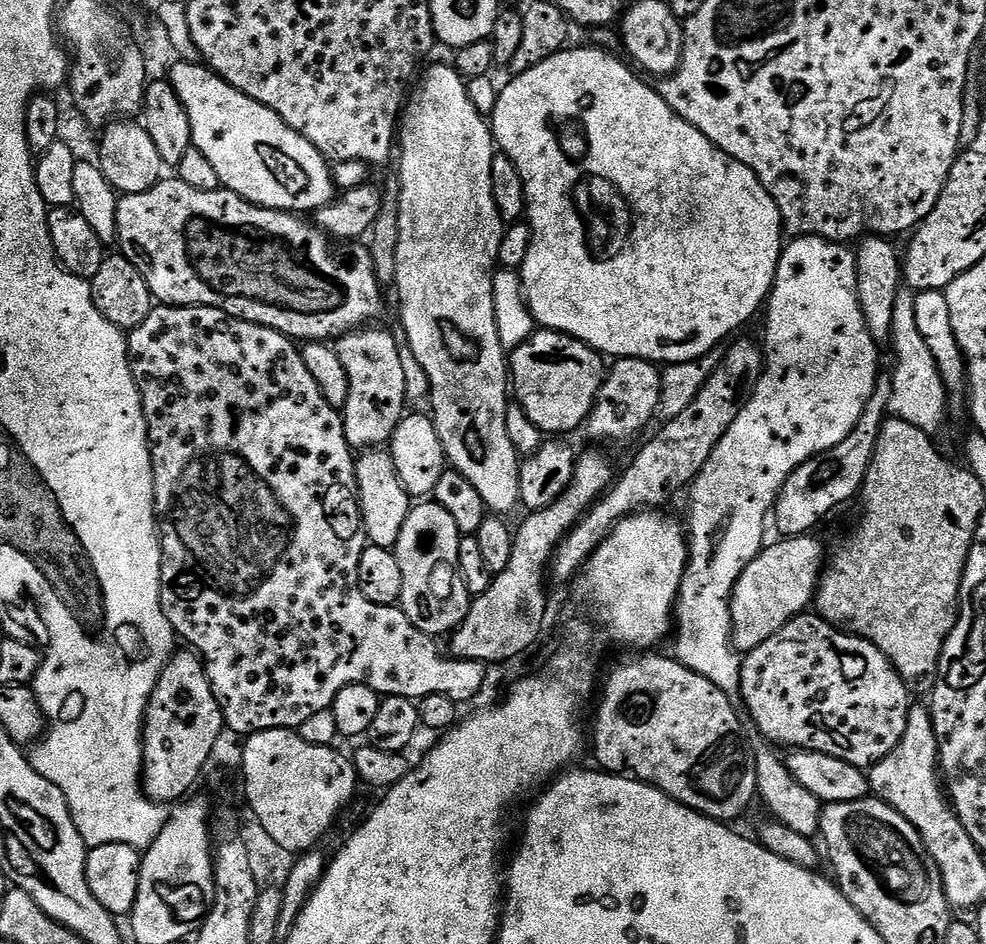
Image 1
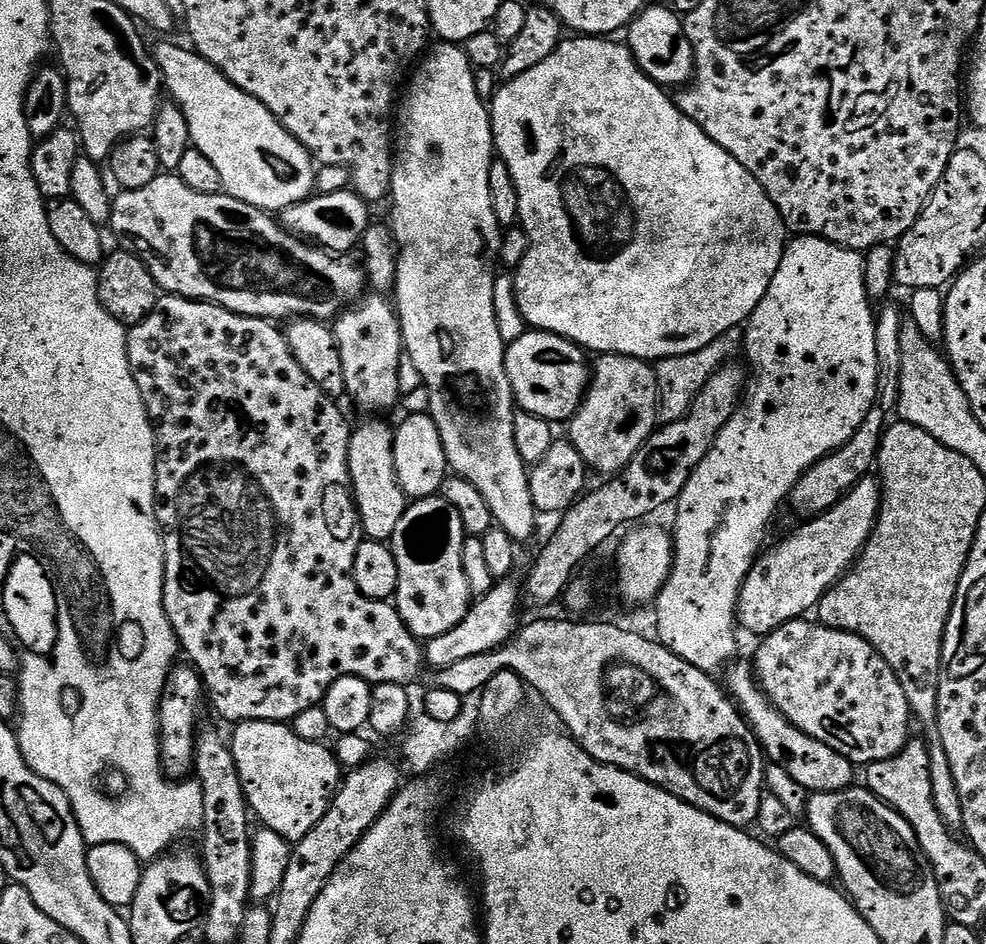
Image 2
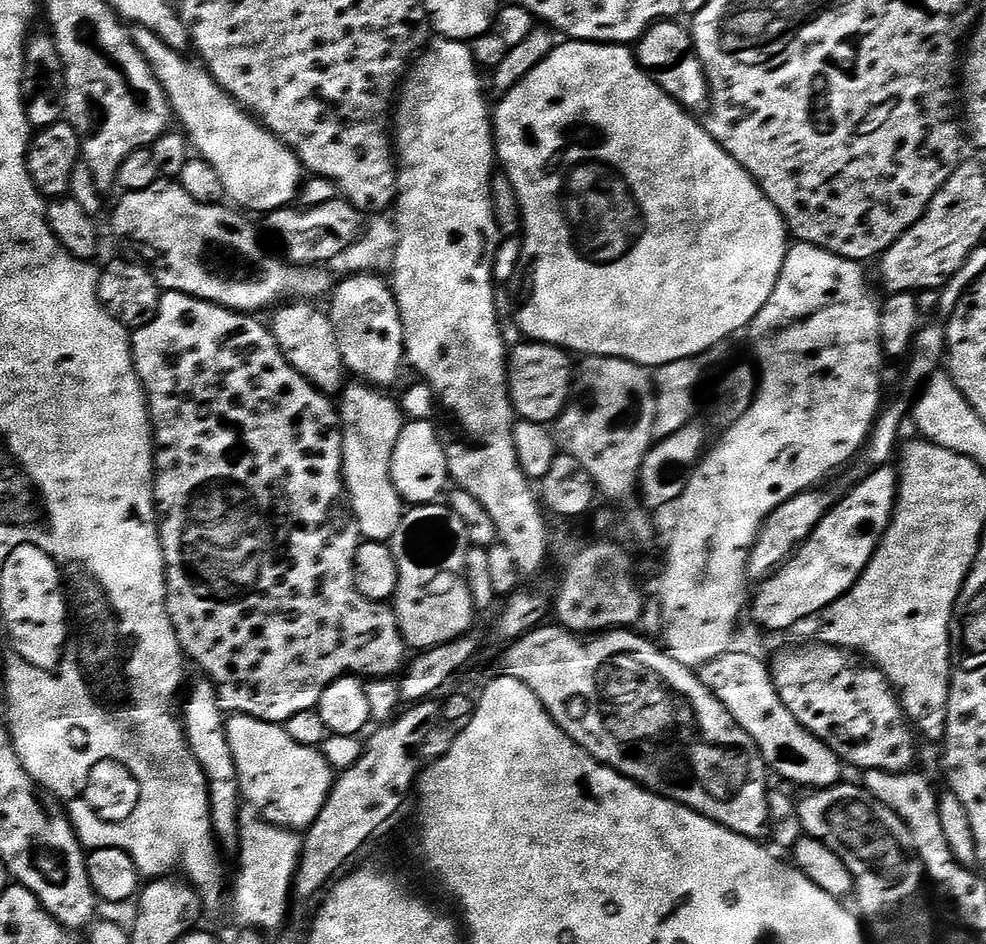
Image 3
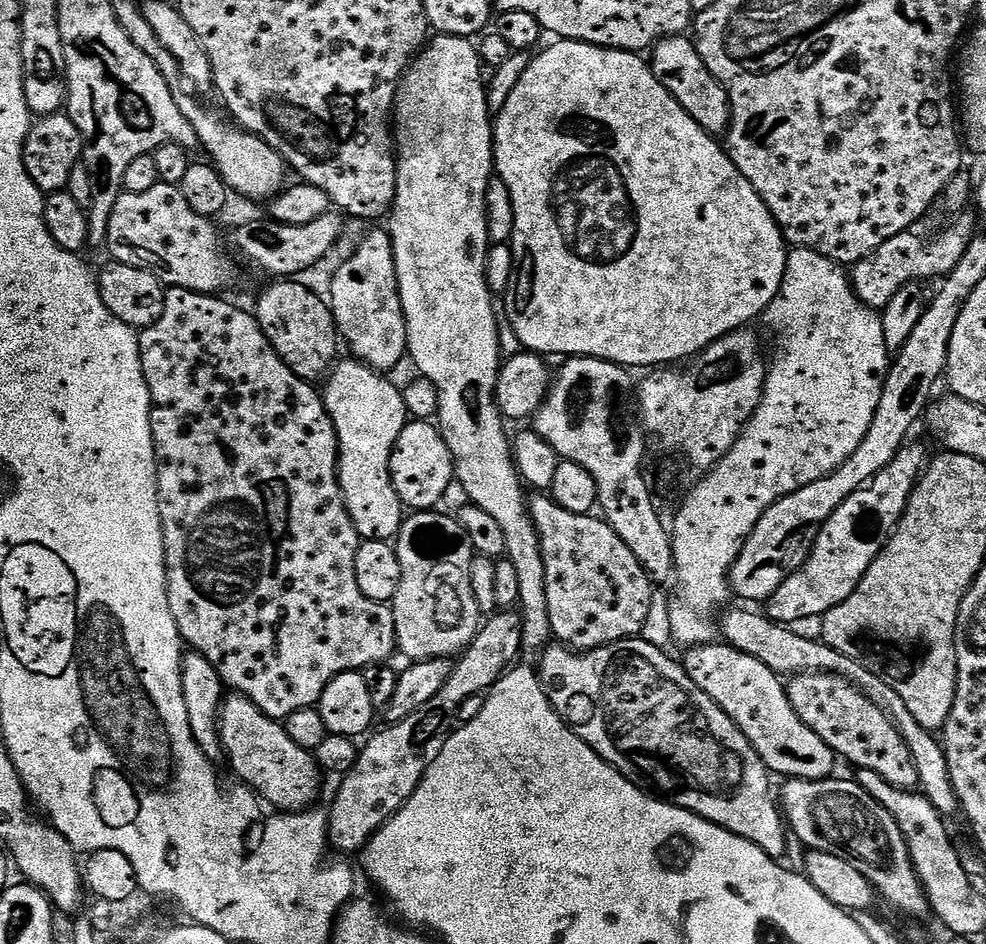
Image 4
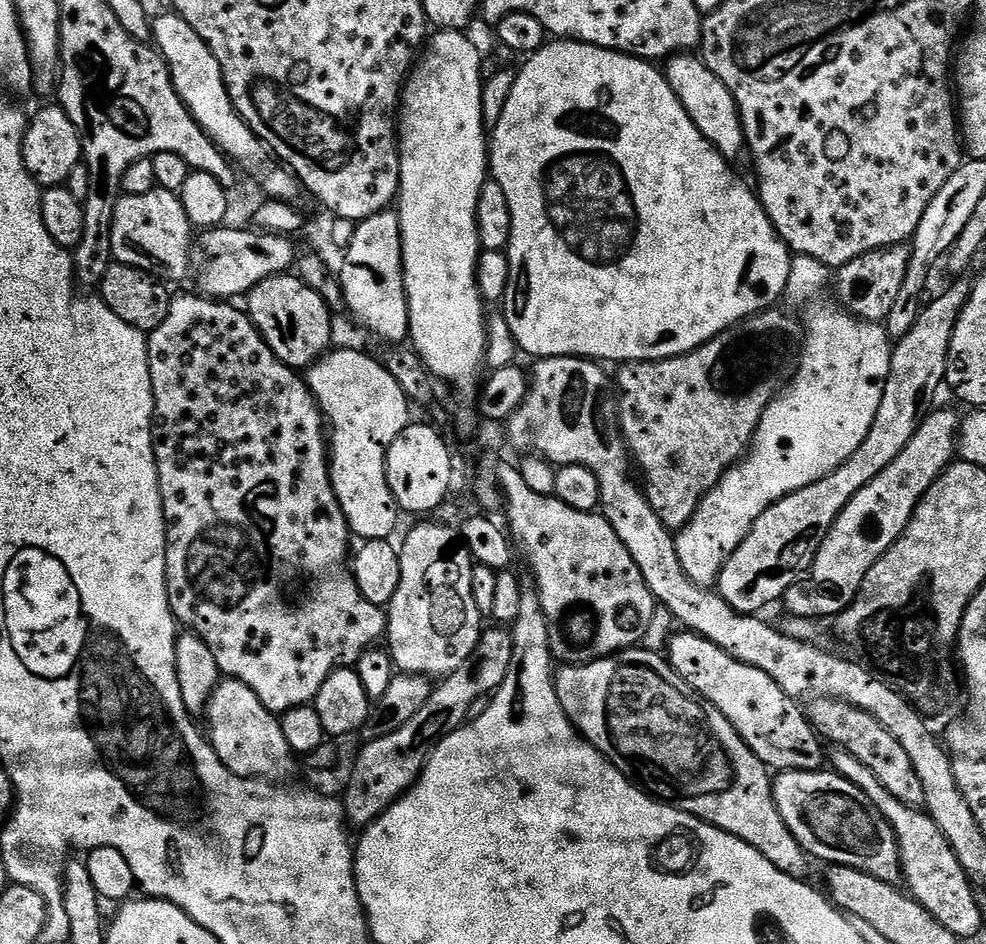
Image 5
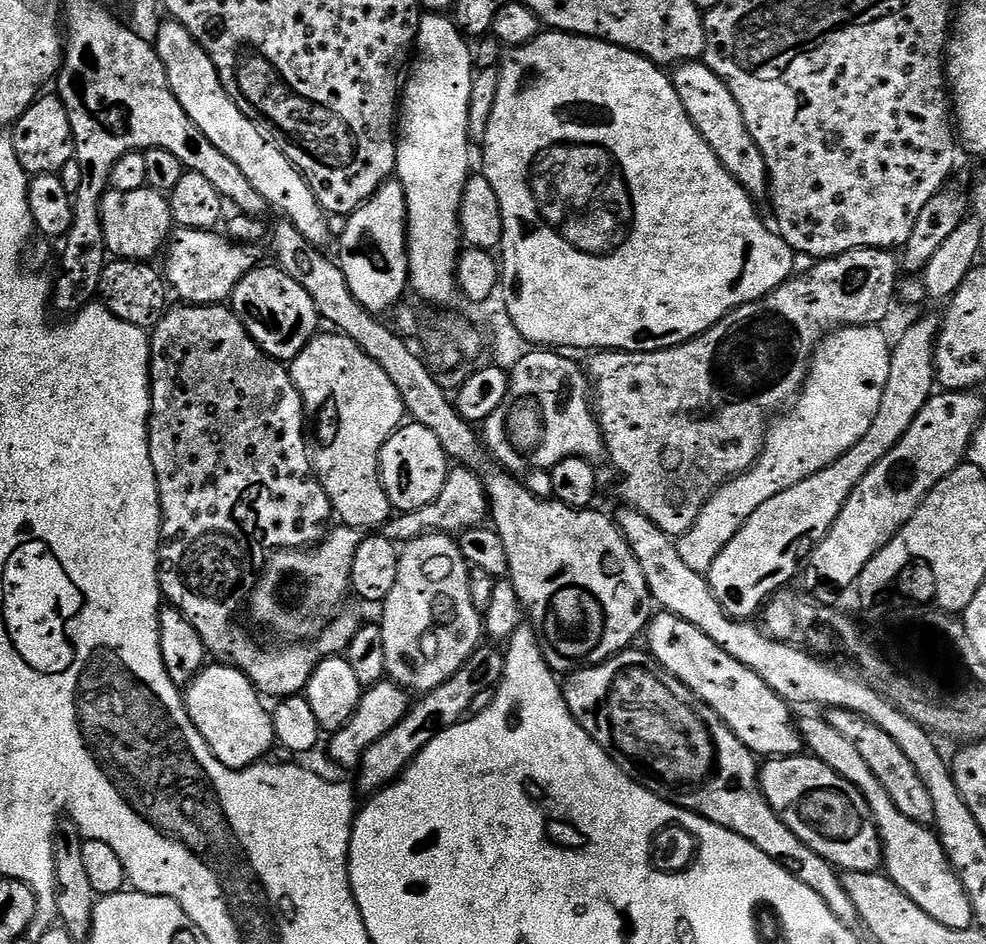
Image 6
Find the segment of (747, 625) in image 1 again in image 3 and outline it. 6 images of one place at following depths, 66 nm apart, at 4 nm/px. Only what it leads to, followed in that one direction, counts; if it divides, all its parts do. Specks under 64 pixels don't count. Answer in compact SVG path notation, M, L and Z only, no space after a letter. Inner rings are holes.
M885 466L855 481L849 496L841 495L833 508L818 522L810 538L801 544L771 576L759 581L750 612L768 632L784 632L803 620L819 617L820 611L846 594L866 570L870 558L892 521L896 505L895 467Z

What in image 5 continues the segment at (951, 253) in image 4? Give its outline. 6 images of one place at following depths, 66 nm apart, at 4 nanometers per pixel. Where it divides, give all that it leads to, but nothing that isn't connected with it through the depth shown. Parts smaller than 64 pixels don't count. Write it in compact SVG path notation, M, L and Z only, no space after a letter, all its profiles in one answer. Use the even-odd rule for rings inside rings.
M907 243L890 244L886 248L875 248L873 252L862 254L846 262L841 268L835 269L835 299L861 320L884 322L890 314L891 306L894 305L895 295L898 294L899 287L906 277L909 251Z

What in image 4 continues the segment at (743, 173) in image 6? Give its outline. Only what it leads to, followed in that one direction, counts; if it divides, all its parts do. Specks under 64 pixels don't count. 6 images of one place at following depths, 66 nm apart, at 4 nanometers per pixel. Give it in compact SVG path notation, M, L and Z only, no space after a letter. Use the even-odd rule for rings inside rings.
M684 34L665 36L651 49L650 67L658 82L666 86L668 95L676 99L676 103L682 106L686 114L690 114L694 122L698 122L702 130L710 134L727 133L732 115L732 108L728 105L728 95L724 87L716 81L714 74L710 74L706 62L702 62L696 49L695 39Z

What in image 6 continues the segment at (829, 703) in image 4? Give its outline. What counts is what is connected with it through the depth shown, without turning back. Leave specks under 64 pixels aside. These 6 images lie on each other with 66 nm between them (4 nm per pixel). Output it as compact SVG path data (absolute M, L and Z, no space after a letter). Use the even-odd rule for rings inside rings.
M841 708L831 709L826 718L830 722L830 726L834 726L834 730L838 730L838 734L842 734L842 738L854 742L858 755L864 759L866 766L870 766L870 770L874 770L874 778L878 778L878 782L882 782L882 786L894 801L894 806L898 806L898 810L902 810L902 814L906 814L906 818L919 824L935 825L934 802L930 799L930 793L922 783L922 778L918 778L918 770L914 770L910 758L906 758L906 754L902 754L898 742L894 742L894 738L890 738L890 734L886 734L886 730L874 726L874 722L870 722L864 716L859 716L856 712Z

